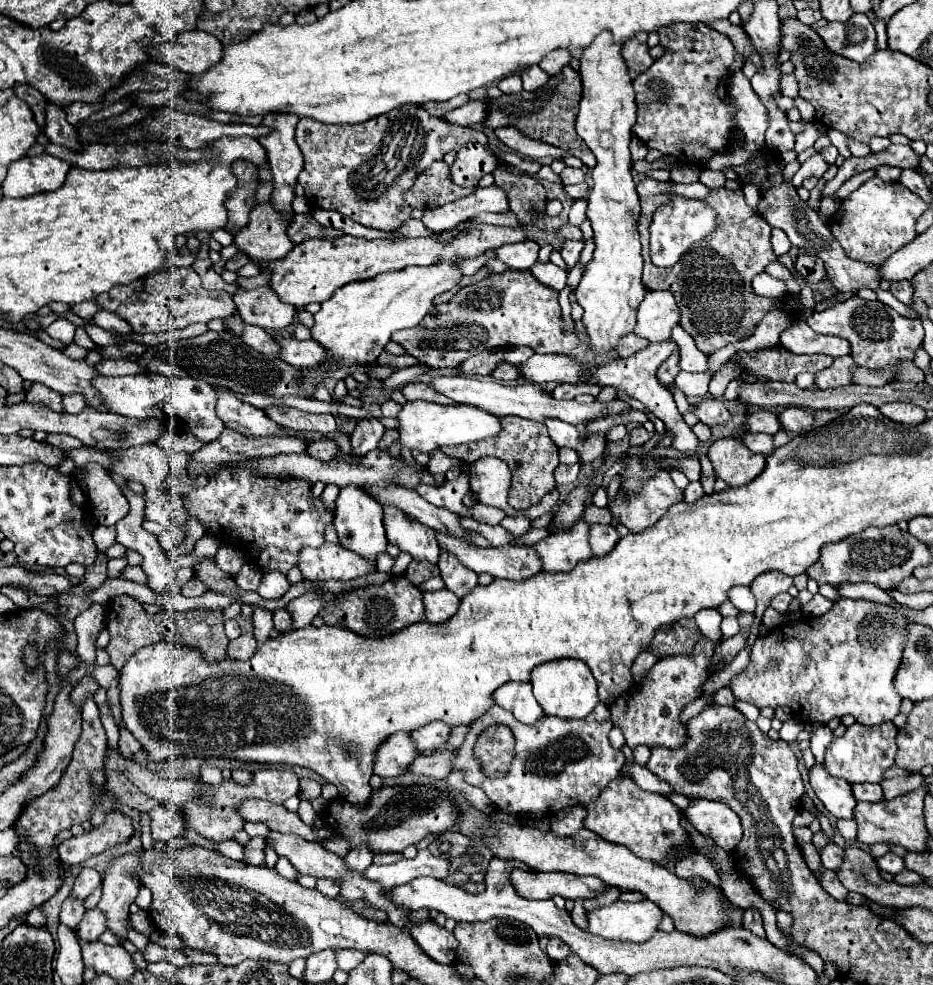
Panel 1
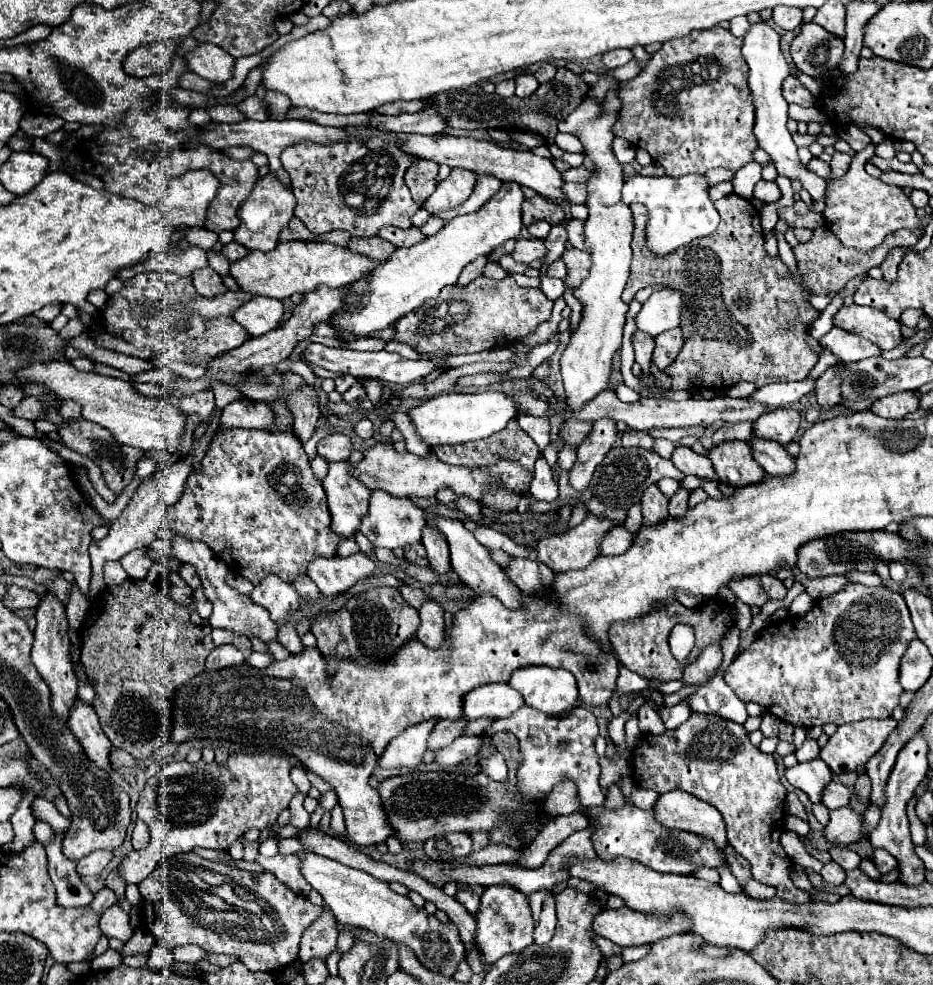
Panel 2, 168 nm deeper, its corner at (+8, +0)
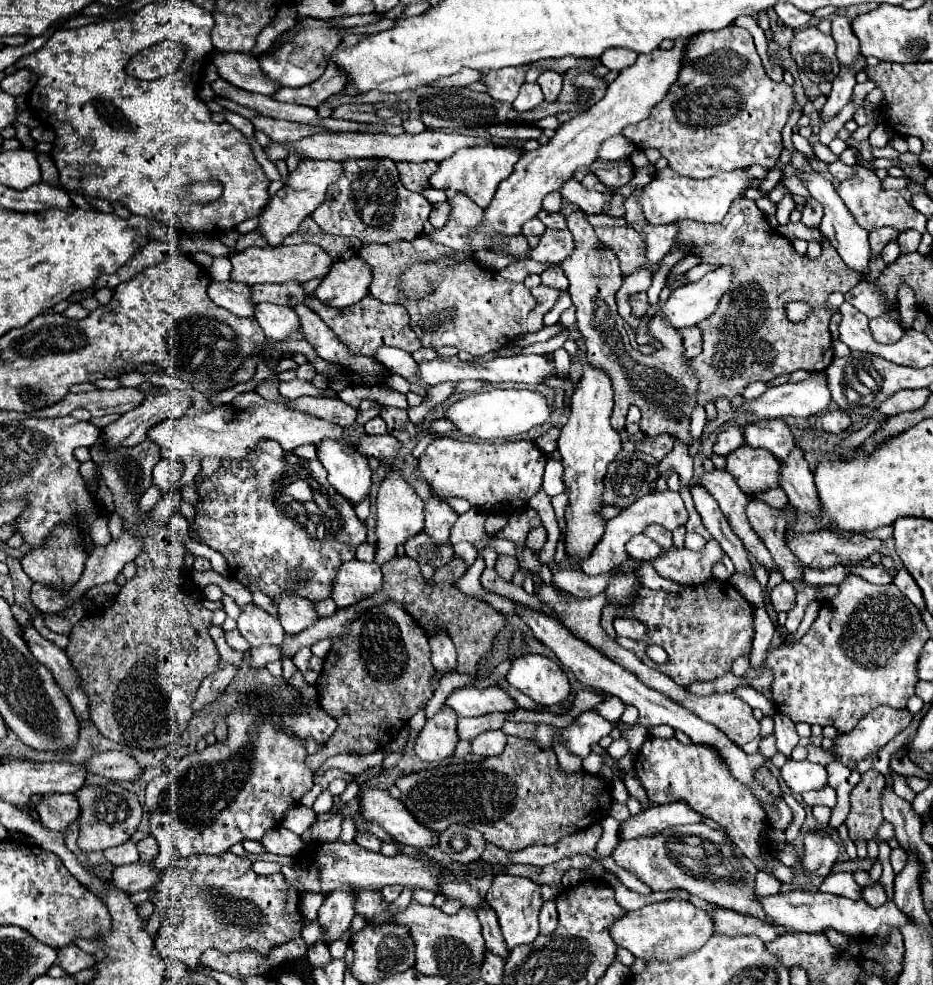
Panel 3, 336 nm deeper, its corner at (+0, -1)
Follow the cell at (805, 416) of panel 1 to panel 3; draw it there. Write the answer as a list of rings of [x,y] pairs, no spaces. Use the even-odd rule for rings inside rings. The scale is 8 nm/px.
[[[784,419],[776,421],[758,421],[744,429],[746,445],[768,449],[780,461],[792,451],[794,435],[790,425]]]

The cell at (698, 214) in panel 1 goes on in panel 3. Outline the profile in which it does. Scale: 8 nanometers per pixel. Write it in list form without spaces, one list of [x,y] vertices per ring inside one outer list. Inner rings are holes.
[[[666,167],[664,171],[656,171],[654,179],[646,187],[640,189],[638,203],[644,211],[644,217],[654,225],[672,223],[676,219],[720,223],[720,219],[724,219],[724,215],[728,213],[730,203],[748,189],[748,183],[750,179],[740,169],[730,171],[730,173],[720,173],[708,179],[690,179]]]

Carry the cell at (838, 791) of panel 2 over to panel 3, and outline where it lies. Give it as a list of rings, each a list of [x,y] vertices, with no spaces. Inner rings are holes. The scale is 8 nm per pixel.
[[[826,785],[826,787],[822,787],[822,789],[816,789],[816,791],[808,791],[806,795],[802,795],[804,797],[804,803],[808,803],[808,805],[826,805],[826,807],[836,807],[836,791],[830,787],[830,785]]]

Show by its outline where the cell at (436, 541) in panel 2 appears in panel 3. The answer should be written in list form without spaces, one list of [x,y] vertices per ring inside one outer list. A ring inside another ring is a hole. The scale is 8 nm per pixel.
[[[432,497],[430,501],[426,501],[424,515],[426,515],[424,533],[430,539],[434,539],[438,545],[448,543],[450,541],[452,525],[458,519],[458,515],[448,507],[448,503],[442,501],[442,499],[438,499],[438,497]]]

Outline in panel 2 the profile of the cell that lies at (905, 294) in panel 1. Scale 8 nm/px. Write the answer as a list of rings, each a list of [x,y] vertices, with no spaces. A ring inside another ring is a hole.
[[[892,248],[886,256],[886,260],[880,264],[882,272],[884,272],[884,280],[888,282],[894,282],[896,280],[896,270],[898,270],[898,264],[900,260],[904,258],[904,254],[908,252],[908,248]]]

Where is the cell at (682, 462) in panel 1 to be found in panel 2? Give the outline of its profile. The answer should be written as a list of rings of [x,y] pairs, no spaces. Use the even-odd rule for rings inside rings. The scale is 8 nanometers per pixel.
[[[612,448],[606,454],[606,458],[602,460],[602,464],[596,468],[594,480],[586,488],[586,492],[576,492],[568,484],[569,473],[560,470],[558,464],[556,464],[556,470],[559,474],[558,488],[560,488],[560,494],[558,494],[558,498],[554,502],[535,501],[530,507],[533,513],[547,513],[580,500],[590,514],[594,514],[598,518],[612,518],[612,522],[618,522],[618,524],[624,522],[626,510],[632,504],[640,502],[640,496],[644,494],[644,490],[650,484],[656,484],[660,478],[666,478],[666,476],[674,478],[674,480],[682,480],[682,476],[684,476],[684,474],[680,474],[680,470],[676,470],[672,460],[666,460],[666,458],[658,456],[656,452],[648,452],[644,448]]]

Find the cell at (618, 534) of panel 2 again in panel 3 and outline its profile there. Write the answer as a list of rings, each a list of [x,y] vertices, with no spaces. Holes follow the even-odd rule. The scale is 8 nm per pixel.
[[[636,535],[632,537],[628,543],[626,543],[626,551],[632,559],[642,559],[642,561],[648,561],[648,559],[654,559],[656,555],[662,553],[662,547],[656,545],[652,539],[648,539],[646,535]]]

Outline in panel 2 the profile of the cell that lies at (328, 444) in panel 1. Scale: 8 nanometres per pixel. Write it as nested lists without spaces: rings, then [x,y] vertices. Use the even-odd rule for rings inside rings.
[[[334,432],[318,442],[318,454],[322,454],[326,462],[348,460],[350,452],[352,452],[352,440],[342,432]]]

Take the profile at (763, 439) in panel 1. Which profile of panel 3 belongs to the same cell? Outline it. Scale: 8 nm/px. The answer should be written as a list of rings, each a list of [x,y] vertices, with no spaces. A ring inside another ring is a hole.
[[[794,447],[782,461],[778,483],[786,491],[792,507],[798,507],[800,511],[808,511],[814,515],[820,511],[820,501],[816,497],[814,487],[814,475],[808,461],[804,459],[802,449]]]

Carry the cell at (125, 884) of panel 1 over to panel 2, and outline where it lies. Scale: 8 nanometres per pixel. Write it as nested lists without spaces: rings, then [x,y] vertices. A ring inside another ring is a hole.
[[[270,750],[234,752],[222,764],[206,764],[204,760],[190,764],[180,760],[164,766],[146,782],[136,804],[138,818],[146,822],[152,842],[144,850],[132,850],[118,866],[126,884],[140,884],[168,856],[194,848],[228,850],[250,828],[264,830],[274,824],[298,792],[290,780],[290,768],[284,754]]]

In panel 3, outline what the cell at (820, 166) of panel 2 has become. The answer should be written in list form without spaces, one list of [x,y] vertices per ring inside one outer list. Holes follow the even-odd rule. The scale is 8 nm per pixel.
[[[834,161],[834,163],[828,165],[828,171],[830,171],[830,175],[832,175],[834,179],[842,181],[842,179],[848,179],[848,177],[854,173],[854,167],[844,165],[842,161]]]

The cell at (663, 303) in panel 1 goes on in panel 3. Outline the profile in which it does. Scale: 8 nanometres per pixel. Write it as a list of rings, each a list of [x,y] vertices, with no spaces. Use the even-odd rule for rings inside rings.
[[[720,267],[696,283],[674,289],[668,301],[660,305],[658,315],[676,329],[698,325],[716,311],[720,297],[730,287],[730,277],[732,269]]]

